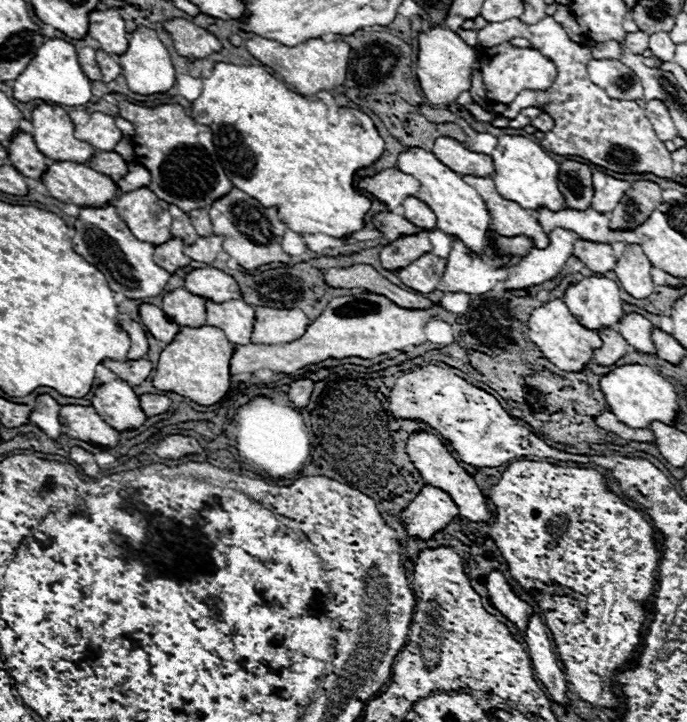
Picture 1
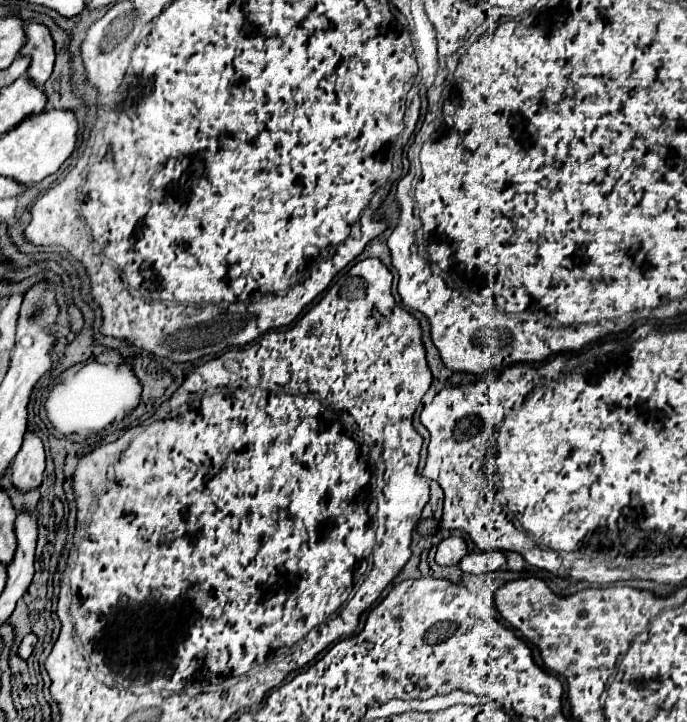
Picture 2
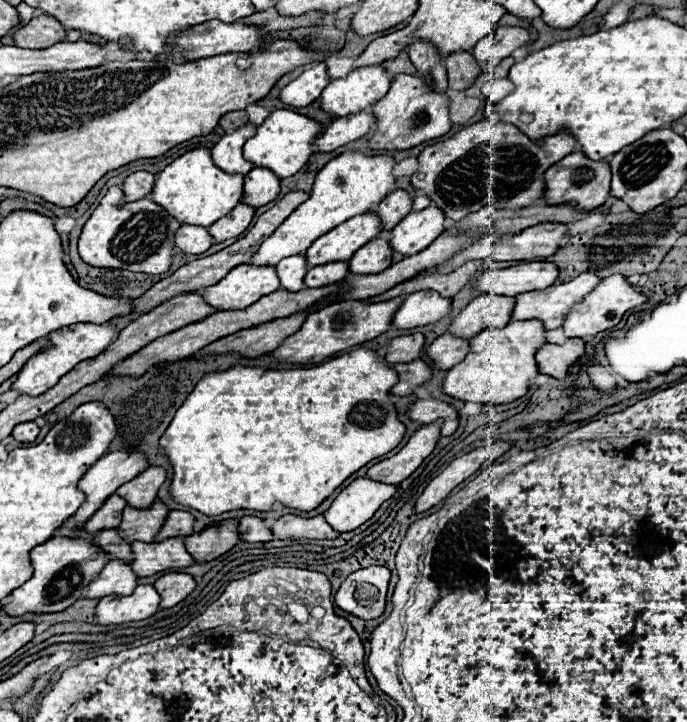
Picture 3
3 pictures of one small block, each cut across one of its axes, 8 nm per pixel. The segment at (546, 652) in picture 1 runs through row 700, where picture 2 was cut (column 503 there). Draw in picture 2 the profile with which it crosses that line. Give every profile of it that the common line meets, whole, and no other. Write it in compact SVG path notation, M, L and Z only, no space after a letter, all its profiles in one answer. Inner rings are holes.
M480 552L480 554L468 554L460 560L460 570L470 574L486 574L494 572L498 568L506 566L506 556L502 552Z

